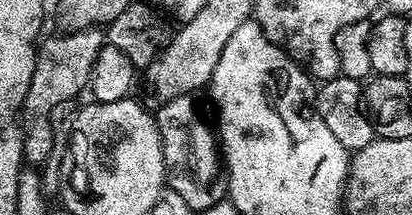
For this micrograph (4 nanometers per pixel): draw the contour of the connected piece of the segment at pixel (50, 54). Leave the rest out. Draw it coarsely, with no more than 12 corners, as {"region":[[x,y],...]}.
{"region":[[99,30],[45,36],[22,106],[24,159],[52,157],[51,111],[89,88]]}

